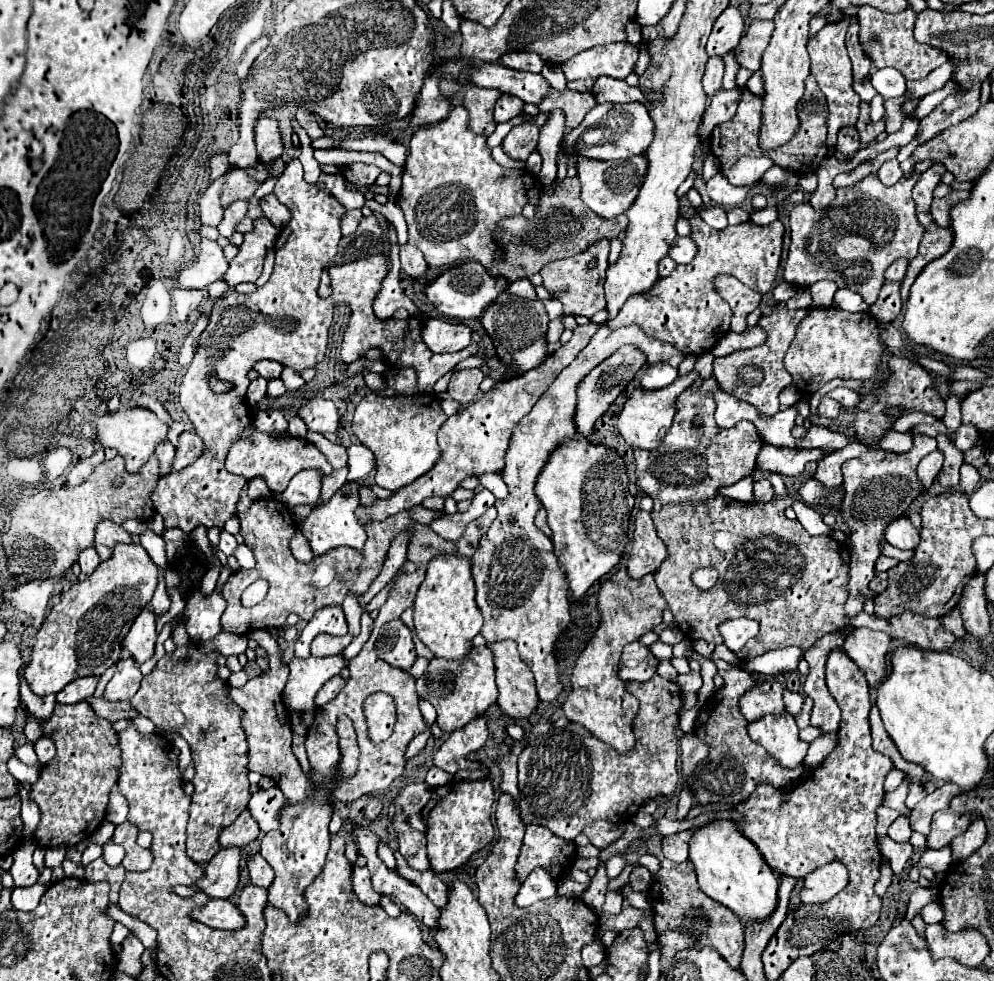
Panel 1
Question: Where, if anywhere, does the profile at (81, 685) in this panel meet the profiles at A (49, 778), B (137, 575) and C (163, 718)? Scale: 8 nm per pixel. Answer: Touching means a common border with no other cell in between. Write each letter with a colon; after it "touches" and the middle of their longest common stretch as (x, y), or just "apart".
A: touches (71, 703)
B: touches (75, 679)
C: apart

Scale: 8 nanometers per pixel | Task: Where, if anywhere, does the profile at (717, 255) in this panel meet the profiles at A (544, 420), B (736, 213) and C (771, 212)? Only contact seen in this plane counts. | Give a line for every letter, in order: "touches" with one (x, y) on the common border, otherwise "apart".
A: touches (647, 335)
B: touches (738, 223)
C: touches (763, 225)

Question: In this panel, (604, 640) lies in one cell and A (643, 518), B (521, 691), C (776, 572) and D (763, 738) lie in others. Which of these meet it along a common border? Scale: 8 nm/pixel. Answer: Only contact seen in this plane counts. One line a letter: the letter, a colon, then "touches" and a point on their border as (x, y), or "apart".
A: touches (636, 578)
B: apart
C: touches (659, 590)
D: apart

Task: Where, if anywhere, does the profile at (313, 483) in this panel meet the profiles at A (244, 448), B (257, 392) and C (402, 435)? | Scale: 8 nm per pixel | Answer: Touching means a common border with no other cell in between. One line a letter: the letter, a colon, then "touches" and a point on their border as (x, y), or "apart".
A: touches (300, 471)
B: apart
C: apart

